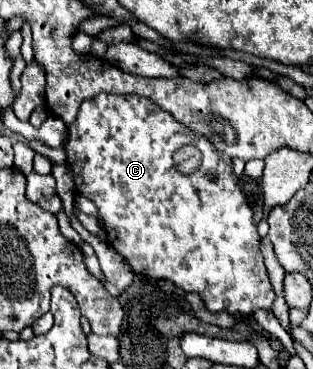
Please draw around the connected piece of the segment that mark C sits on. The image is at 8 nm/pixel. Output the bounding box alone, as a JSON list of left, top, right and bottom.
[65,94,275,316]

